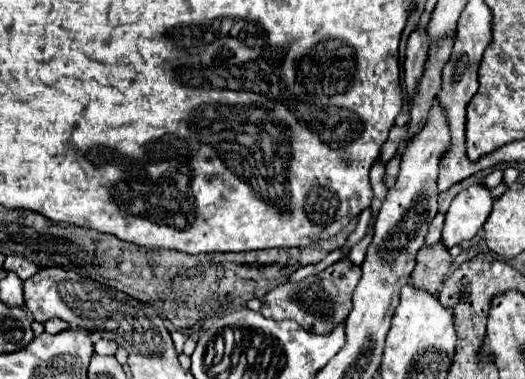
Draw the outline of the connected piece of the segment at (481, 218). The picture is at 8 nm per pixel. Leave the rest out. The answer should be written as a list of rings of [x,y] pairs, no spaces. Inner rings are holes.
[[[470,185],[452,201],[442,227],[442,245],[446,249],[470,241],[486,223],[494,199],[484,185]]]

